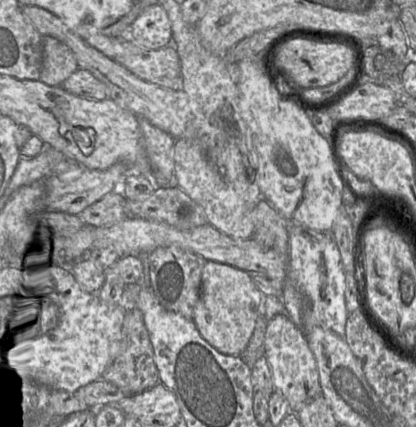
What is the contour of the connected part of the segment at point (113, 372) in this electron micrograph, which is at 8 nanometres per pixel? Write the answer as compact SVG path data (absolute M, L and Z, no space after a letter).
M134 308L125 312L119 353L109 364L101 379L114 384L127 395L141 393L160 383L153 346L144 324L143 314L139 309Z

